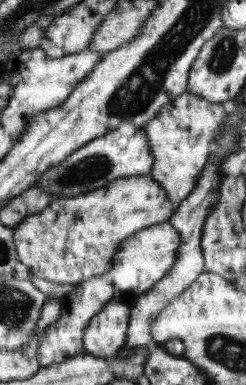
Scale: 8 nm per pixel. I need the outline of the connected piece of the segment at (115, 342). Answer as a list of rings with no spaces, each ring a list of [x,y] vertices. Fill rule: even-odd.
[[[116,302],[105,305],[85,327],[85,352],[100,358],[116,356],[116,352],[120,352],[126,344],[130,316],[128,305]]]

